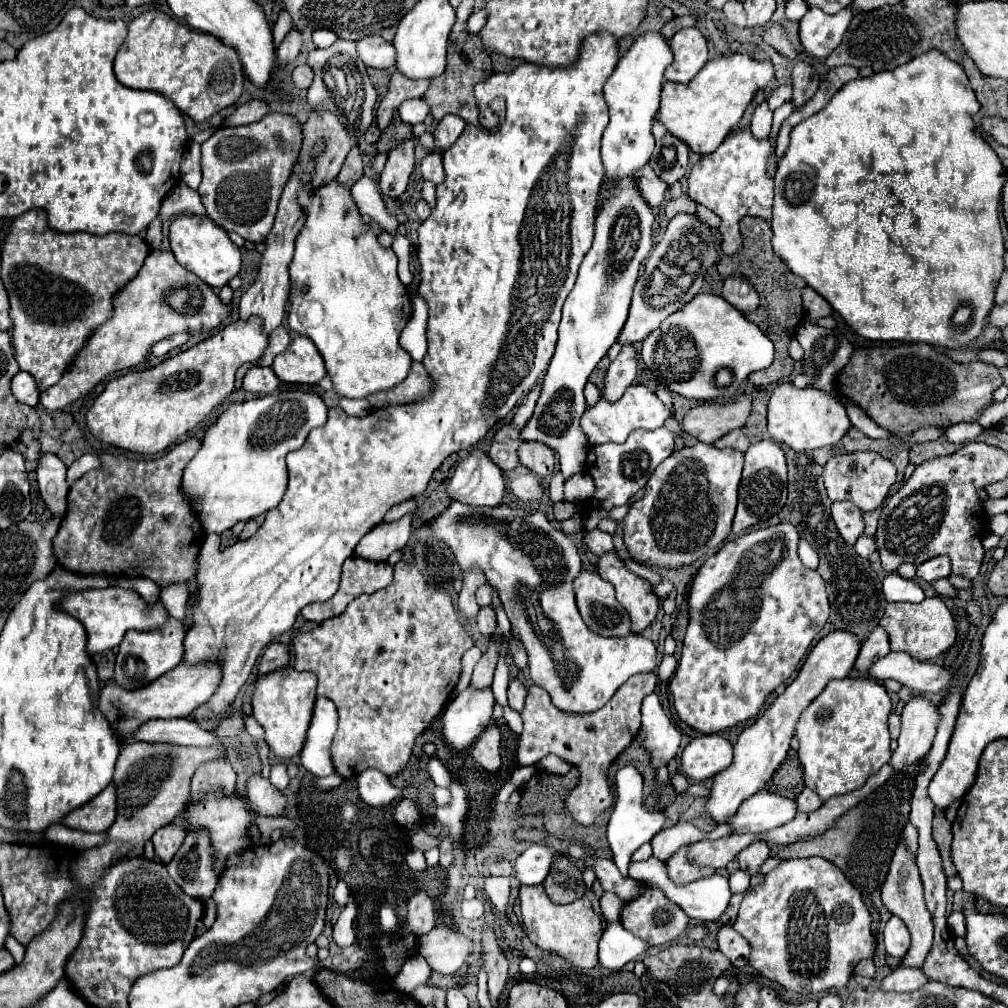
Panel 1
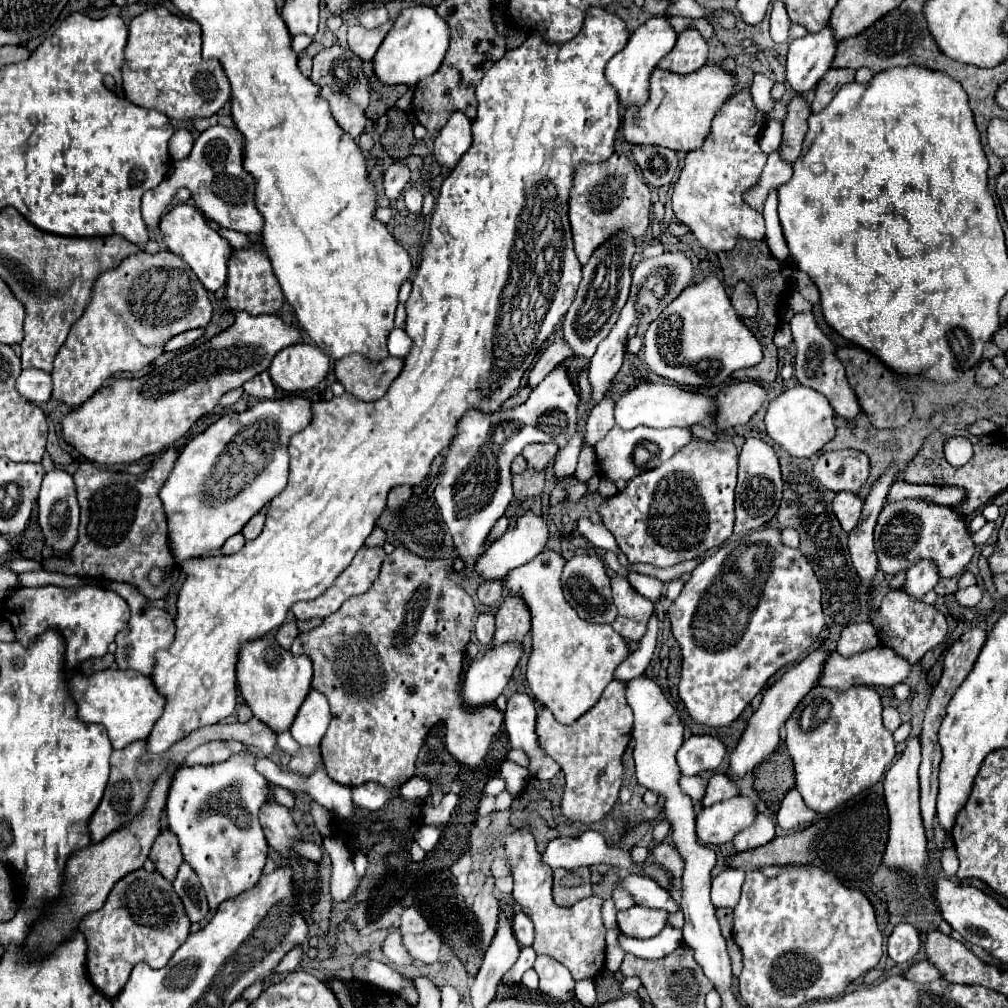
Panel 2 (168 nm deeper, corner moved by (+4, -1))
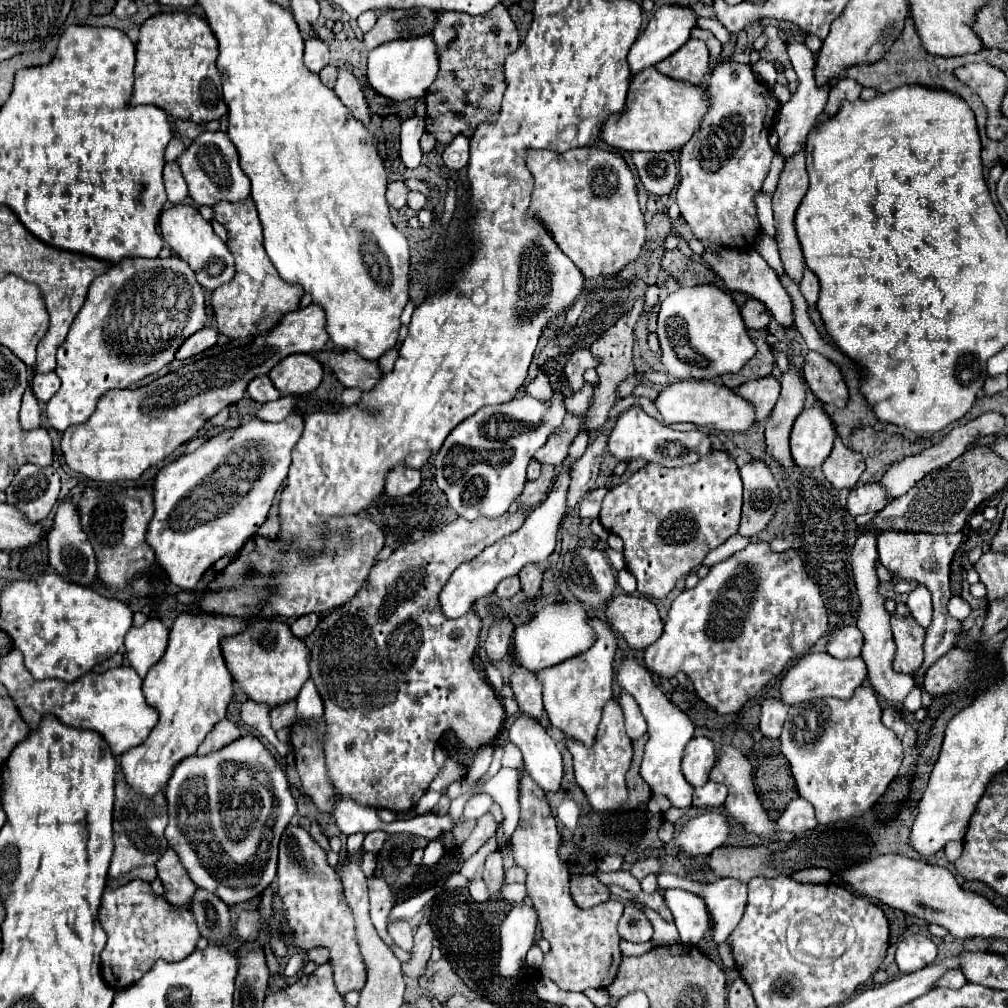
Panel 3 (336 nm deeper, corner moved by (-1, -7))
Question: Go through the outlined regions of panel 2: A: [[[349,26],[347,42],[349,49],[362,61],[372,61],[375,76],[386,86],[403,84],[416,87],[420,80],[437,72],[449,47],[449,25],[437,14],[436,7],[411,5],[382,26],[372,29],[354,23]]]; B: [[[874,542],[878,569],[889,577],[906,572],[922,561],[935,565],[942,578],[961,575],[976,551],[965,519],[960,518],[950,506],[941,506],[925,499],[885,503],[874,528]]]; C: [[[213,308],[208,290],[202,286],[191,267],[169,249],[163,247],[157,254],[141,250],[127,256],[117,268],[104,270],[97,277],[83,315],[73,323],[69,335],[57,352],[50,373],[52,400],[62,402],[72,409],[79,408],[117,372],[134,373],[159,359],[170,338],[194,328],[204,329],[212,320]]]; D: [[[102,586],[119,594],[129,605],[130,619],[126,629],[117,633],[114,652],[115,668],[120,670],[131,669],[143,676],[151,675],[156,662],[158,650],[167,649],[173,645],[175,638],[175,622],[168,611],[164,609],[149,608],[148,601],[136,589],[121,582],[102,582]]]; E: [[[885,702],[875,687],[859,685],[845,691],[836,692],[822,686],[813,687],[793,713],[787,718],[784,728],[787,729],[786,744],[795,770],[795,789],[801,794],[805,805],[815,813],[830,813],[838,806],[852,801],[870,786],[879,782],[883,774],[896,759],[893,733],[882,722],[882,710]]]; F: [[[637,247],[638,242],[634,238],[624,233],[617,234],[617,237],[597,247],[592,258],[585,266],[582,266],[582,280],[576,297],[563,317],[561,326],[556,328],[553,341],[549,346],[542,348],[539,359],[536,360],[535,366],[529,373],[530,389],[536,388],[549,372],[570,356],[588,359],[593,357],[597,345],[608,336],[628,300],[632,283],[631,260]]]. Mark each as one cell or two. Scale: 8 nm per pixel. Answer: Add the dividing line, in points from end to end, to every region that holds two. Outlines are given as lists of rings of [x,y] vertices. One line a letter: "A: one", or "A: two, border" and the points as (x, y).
A: two, border (394, 20), (372, 56), (372, 60)
B: one
C: one
D: one
E: one
F: two, border (561, 326), (564, 340), (572, 349), (574, 355)

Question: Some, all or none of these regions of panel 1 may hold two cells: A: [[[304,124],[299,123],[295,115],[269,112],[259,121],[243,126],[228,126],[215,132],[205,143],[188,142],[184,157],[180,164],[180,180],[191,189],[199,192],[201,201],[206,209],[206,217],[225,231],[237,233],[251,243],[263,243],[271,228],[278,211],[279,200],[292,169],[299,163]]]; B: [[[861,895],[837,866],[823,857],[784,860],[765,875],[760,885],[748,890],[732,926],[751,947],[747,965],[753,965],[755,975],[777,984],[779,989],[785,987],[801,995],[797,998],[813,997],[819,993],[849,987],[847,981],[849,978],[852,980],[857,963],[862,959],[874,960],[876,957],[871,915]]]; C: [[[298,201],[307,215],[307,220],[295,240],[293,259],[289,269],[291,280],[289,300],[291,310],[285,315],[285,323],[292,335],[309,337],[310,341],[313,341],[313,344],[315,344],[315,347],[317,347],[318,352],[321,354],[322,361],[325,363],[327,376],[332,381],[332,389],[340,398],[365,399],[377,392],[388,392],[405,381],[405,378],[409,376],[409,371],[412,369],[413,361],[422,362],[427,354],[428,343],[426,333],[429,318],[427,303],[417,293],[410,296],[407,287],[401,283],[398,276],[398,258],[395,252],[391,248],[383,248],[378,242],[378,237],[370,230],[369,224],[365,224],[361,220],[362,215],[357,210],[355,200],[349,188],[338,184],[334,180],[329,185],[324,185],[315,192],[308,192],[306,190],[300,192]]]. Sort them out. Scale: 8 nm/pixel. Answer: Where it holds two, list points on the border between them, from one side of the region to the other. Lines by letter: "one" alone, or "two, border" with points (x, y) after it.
A: two, border (201, 144), (201, 180), (198, 184), (198, 189)
B: one
C: two, border (411, 296), (411, 313), (400, 333), (399, 342), (413, 360)

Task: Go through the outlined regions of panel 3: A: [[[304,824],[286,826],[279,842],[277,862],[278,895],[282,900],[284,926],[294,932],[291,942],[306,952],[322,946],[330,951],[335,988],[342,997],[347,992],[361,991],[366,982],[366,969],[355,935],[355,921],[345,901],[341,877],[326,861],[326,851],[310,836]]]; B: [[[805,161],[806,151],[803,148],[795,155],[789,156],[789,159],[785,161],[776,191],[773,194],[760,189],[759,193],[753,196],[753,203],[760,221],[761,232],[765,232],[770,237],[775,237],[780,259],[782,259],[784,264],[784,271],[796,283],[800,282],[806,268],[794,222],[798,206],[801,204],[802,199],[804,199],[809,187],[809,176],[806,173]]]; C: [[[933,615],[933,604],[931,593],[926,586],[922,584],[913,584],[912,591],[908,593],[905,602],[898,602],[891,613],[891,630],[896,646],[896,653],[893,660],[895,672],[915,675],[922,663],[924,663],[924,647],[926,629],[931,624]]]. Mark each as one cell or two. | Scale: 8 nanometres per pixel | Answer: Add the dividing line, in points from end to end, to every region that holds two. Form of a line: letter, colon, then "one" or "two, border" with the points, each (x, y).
A: one
B: two, border (772, 194), (772, 216), (775, 236)
C: two, border (906, 603), (909, 613), (925, 629)

